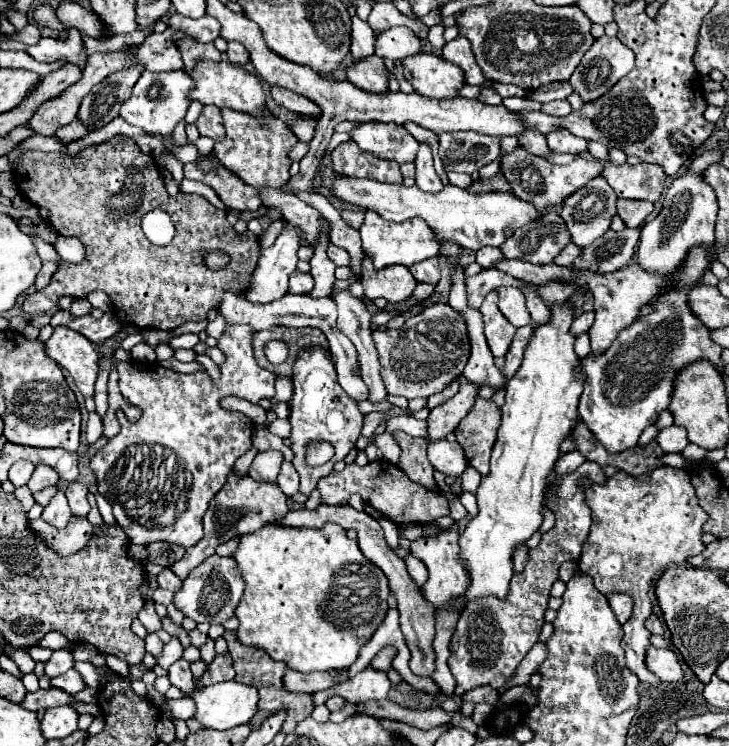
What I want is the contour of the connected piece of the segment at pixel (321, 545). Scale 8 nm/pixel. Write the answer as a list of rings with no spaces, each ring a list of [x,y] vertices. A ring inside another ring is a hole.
[[[327,523],[321,529],[293,529],[279,525],[265,525],[255,533],[243,535],[237,551],[233,553],[245,579],[245,593],[235,611],[241,621],[237,639],[245,645],[265,649],[275,661],[287,663],[287,667],[313,673],[347,669],[359,657],[359,649],[379,629],[389,609],[387,599],[391,595],[385,573],[365,559],[357,541],[345,535],[339,525]]]

